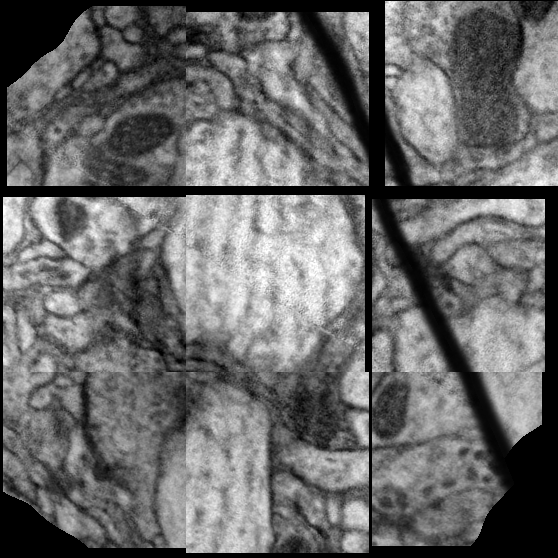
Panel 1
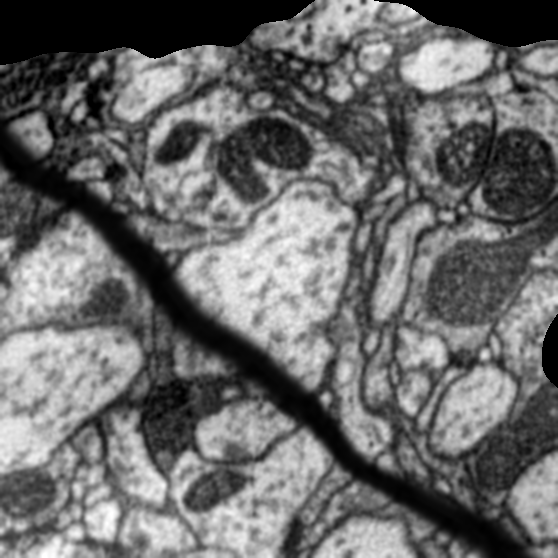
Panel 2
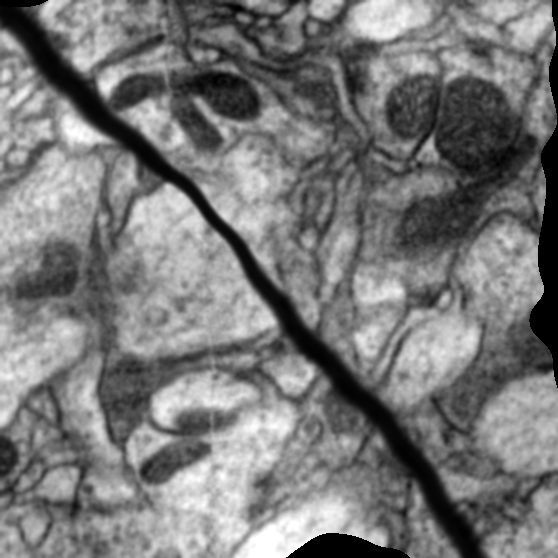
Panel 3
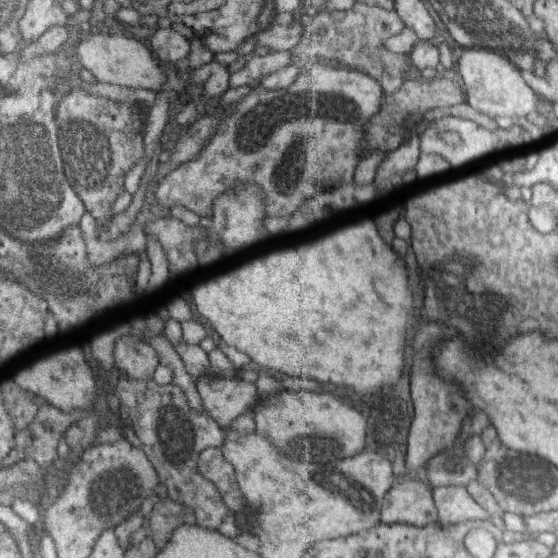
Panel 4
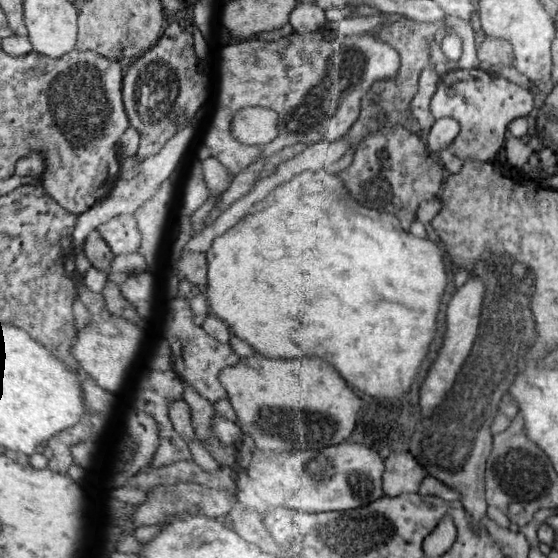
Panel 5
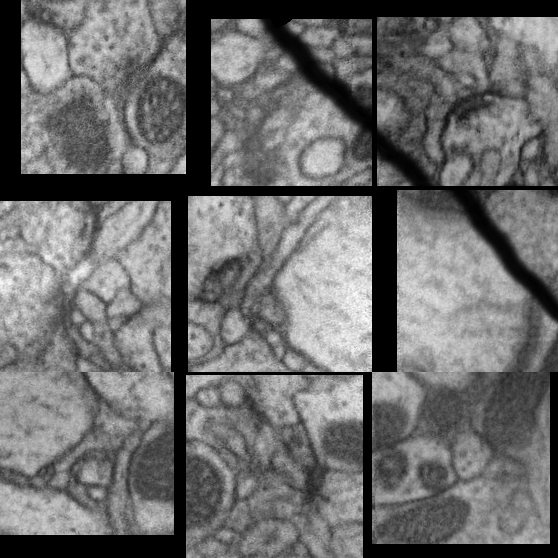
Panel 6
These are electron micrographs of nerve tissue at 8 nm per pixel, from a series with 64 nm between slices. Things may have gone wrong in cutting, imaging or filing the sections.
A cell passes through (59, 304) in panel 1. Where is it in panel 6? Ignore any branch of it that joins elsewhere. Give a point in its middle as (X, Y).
(454, 174)

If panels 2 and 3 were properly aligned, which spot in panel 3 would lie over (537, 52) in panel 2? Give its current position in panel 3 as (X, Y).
(486, 3)

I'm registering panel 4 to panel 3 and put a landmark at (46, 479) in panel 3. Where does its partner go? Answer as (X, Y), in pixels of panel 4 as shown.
(468, 500)

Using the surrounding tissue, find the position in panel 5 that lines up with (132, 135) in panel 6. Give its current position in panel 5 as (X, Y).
(127, 115)

